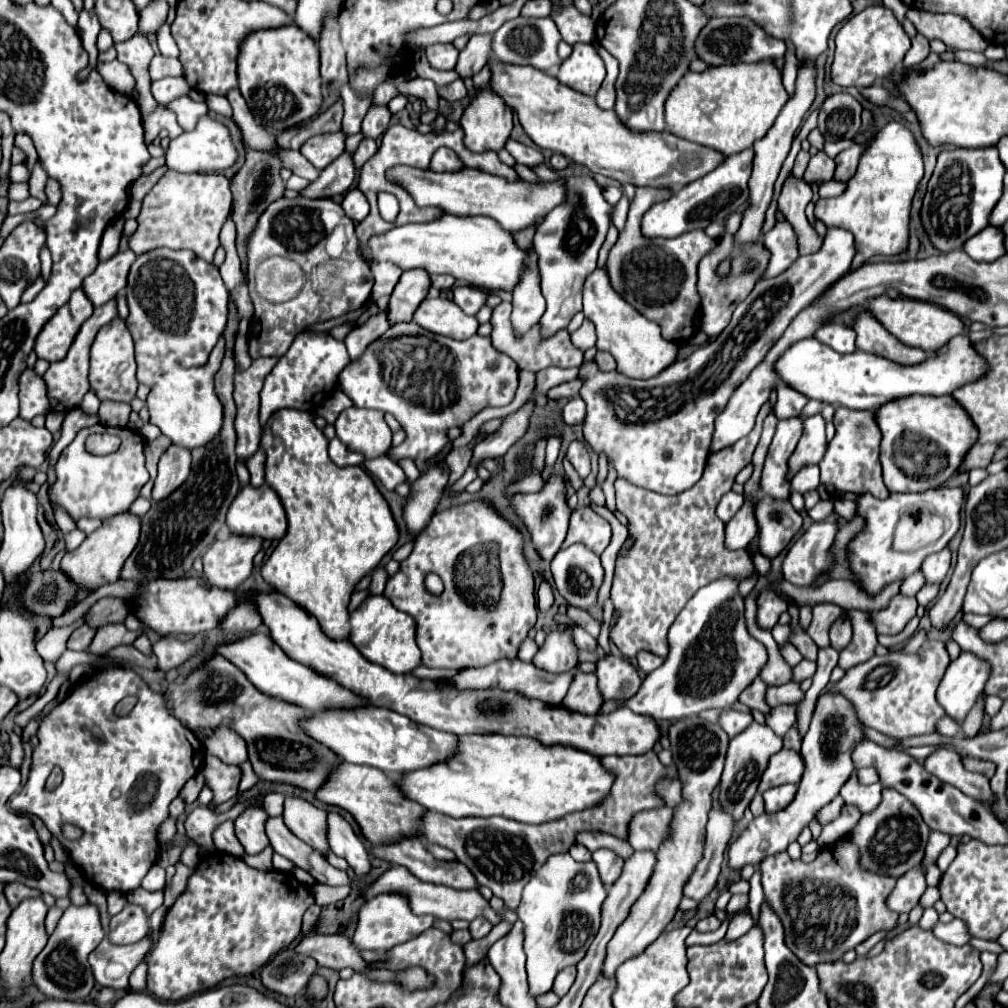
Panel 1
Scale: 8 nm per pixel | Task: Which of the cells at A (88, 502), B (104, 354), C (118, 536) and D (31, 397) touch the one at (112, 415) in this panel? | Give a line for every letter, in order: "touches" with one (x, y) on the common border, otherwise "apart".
A: touches (112, 426)
B: touches (116, 402)
C: apart
D: apart

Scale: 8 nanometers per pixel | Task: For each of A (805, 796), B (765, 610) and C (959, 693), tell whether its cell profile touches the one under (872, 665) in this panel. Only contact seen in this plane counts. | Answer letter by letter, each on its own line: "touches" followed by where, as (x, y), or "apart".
A: touches (848, 702)
B: apart
C: touches (938, 687)

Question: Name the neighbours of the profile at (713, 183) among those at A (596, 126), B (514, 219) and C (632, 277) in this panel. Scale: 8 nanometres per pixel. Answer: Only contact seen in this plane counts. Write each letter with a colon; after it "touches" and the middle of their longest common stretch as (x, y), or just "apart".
A: touches (701, 176)
B: apart
C: touches (663, 237)

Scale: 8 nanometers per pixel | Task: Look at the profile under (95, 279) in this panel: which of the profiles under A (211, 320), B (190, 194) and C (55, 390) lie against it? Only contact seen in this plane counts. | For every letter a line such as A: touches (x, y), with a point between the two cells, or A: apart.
A: touches (128, 273)
B: touches (133, 251)
C: touches (104, 303)

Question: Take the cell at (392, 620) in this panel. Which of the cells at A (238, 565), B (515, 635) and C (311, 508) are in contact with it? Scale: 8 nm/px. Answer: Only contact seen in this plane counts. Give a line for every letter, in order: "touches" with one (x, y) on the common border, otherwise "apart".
A: apart
B: touches (414, 622)
C: touches (349, 626)

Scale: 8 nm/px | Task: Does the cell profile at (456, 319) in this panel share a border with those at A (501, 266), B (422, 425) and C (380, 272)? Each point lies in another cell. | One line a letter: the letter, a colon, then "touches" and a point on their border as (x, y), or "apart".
A: apart
B: touches (441, 334)
C: apart

